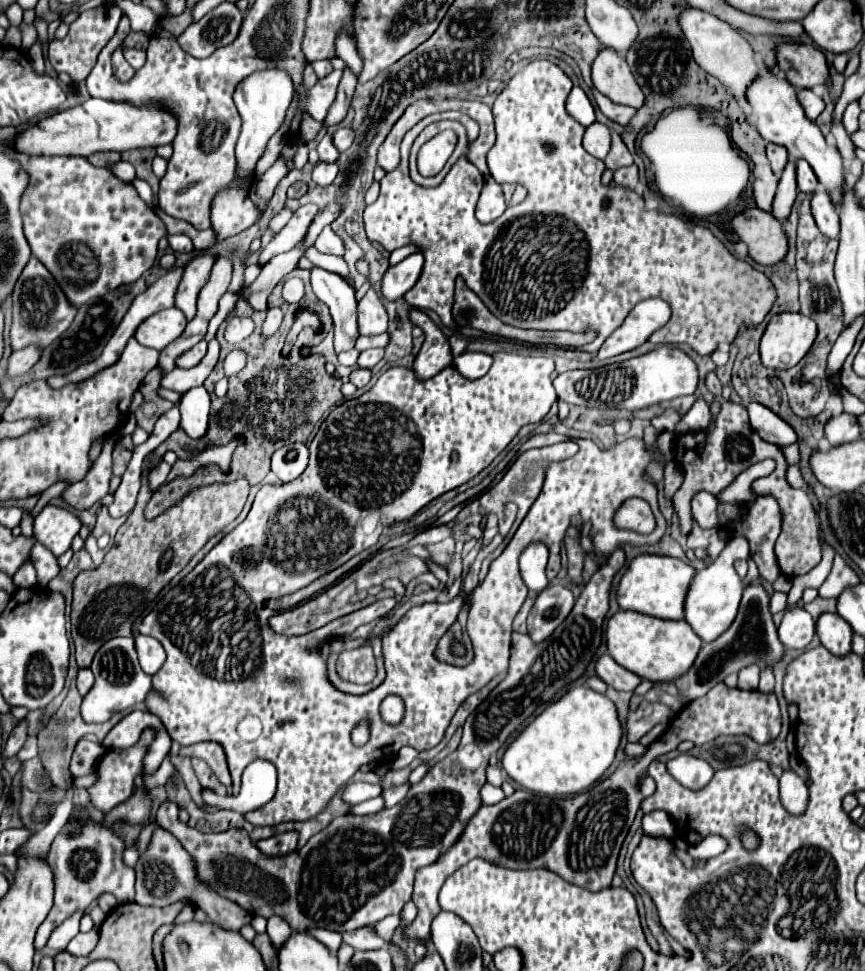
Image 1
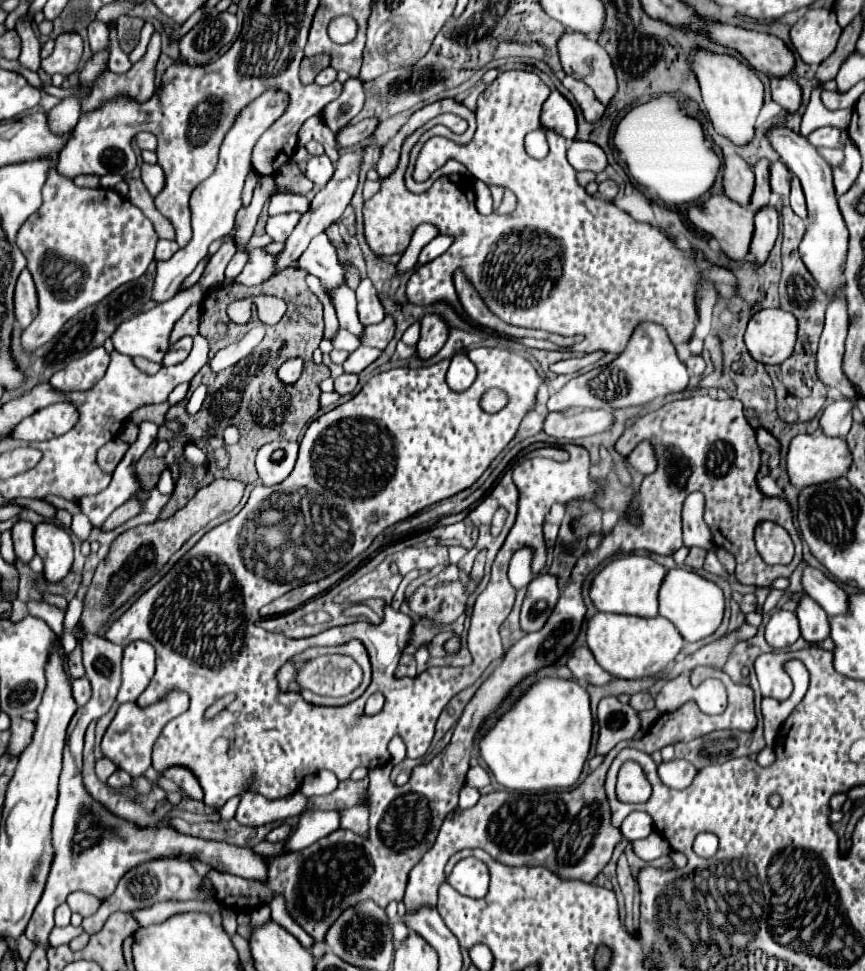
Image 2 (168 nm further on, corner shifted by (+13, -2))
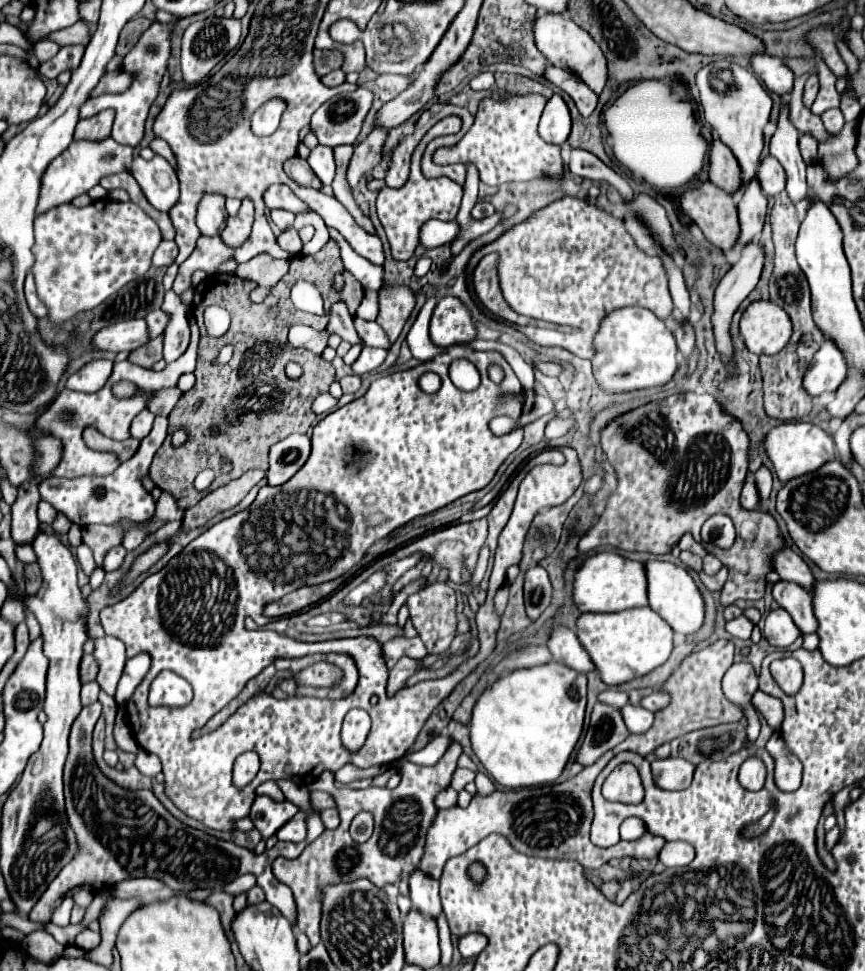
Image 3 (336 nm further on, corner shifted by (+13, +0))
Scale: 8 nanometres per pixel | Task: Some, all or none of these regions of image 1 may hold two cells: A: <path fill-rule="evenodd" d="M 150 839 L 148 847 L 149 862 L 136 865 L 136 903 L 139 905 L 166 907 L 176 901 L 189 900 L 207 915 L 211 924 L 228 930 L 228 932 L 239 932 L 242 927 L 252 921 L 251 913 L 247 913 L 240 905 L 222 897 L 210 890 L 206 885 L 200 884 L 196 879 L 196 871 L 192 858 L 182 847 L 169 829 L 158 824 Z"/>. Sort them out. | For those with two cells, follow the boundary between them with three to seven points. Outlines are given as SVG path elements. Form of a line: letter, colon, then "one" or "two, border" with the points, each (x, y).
A: one

